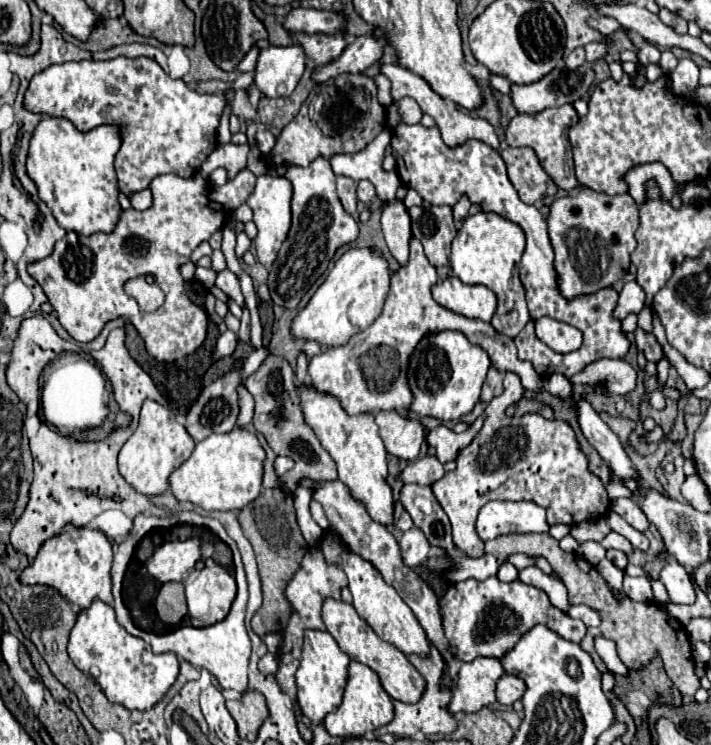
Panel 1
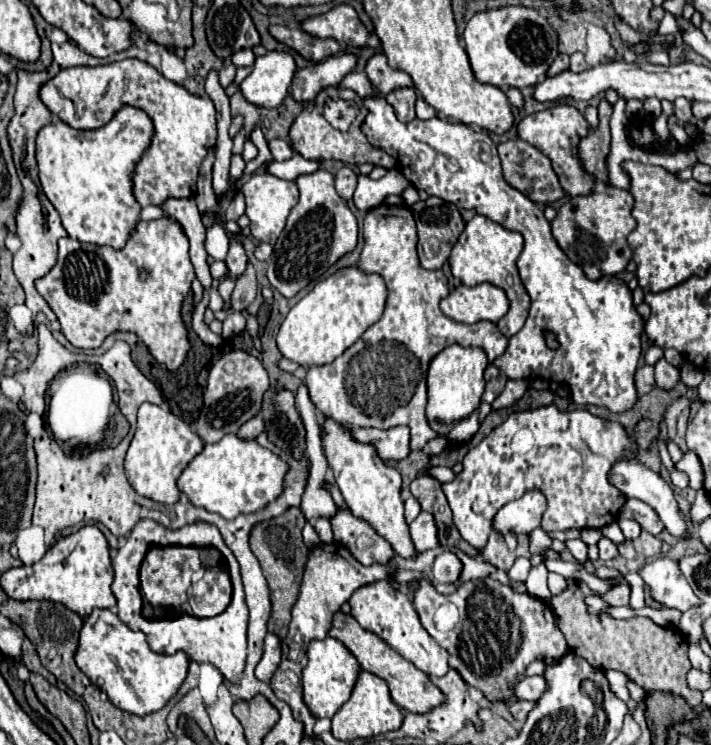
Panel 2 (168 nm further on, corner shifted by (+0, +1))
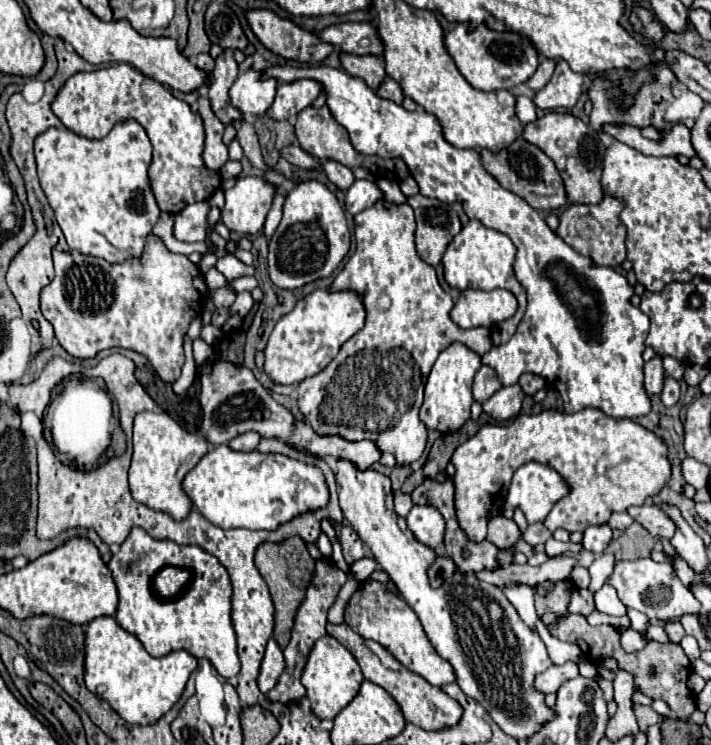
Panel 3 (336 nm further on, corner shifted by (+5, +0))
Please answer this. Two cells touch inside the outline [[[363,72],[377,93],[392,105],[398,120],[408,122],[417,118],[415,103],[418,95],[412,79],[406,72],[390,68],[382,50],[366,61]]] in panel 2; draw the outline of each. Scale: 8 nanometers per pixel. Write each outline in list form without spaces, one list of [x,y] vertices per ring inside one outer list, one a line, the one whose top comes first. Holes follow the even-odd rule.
[[[378,50],[366,61],[363,72],[377,93],[384,97],[396,88],[413,87],[412,79],[406,72],[390,68],[382,50]]]
[[[414,87],[396,88],[385,97],[386,101],[394,108],[398,120],[408,122],[417,118],[415,103],[417,92]]]

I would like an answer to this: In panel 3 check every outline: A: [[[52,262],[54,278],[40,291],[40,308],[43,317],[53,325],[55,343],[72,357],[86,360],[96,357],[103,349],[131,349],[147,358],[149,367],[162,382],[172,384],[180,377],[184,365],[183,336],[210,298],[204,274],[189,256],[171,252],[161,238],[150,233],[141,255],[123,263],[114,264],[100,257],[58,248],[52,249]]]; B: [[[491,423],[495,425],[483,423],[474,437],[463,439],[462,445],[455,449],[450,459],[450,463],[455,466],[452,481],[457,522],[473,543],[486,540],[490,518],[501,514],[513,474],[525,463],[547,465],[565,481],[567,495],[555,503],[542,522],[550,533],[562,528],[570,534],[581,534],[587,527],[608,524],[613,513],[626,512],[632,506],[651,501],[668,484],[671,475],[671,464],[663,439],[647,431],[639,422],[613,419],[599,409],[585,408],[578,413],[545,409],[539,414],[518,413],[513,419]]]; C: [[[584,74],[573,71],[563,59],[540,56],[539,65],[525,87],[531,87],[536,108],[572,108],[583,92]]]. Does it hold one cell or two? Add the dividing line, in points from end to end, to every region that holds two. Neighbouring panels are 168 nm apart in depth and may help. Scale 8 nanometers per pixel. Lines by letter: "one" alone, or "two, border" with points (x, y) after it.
A: one
B: one
C: two, border (556, 60), (550, 78), (539, 90), (533, 93)

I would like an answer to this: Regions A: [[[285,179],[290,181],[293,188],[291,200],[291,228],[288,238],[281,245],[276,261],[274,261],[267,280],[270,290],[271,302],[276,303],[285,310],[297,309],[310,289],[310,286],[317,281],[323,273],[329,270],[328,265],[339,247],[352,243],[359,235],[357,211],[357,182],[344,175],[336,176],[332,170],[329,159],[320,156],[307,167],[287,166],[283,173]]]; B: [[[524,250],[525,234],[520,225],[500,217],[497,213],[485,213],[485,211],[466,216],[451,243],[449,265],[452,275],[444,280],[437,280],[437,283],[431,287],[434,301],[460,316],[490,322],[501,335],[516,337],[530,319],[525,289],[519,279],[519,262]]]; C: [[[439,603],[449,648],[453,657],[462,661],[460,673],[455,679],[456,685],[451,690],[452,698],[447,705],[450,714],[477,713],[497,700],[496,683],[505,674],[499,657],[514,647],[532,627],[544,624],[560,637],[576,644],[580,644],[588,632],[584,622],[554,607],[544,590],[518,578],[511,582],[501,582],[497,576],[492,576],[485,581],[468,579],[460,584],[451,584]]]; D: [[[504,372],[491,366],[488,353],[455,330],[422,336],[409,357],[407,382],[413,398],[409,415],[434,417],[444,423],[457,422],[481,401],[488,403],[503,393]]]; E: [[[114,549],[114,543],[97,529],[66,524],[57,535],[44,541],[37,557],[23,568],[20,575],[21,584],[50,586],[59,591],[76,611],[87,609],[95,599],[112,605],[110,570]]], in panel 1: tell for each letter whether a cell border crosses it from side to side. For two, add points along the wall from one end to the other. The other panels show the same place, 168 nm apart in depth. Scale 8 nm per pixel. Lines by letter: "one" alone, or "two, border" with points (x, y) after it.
A: two, border (337, 176), (336, 194), (343, 208), (355, 216)
B: two, border (452, 275), (457, 276), (464, 283), (485, 284), (494, 293), (496, 307), (490, 321)
C: two, border (498, 659), (481, 655), (476, 656), (472, 660), (462, 662)
D: two, border (490, 365), (480, 389), (480, 399)
E: one

